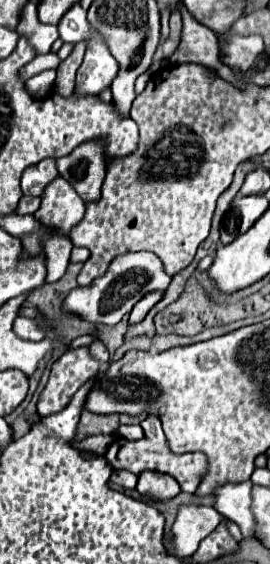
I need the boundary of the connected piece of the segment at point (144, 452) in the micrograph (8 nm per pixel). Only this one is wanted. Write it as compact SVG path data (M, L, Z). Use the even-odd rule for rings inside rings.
M147 415L143 421L141 421L141 427L145 431L143 439L139 441L127 441L127 439L115 439L107 453L105 453L105 459L111 463L113 469L127 469L135 475L139 475L141 471L149 469L149 471L159 471L159 473L167 473L171 477L177 479L177 483L181 485L181 489L185 493L195 493L203 475L207 473L207 457L203 453L185 453L185 455L175 455L169 445L167 445L167 439L163 435L163 428L161 421L157 415Z

